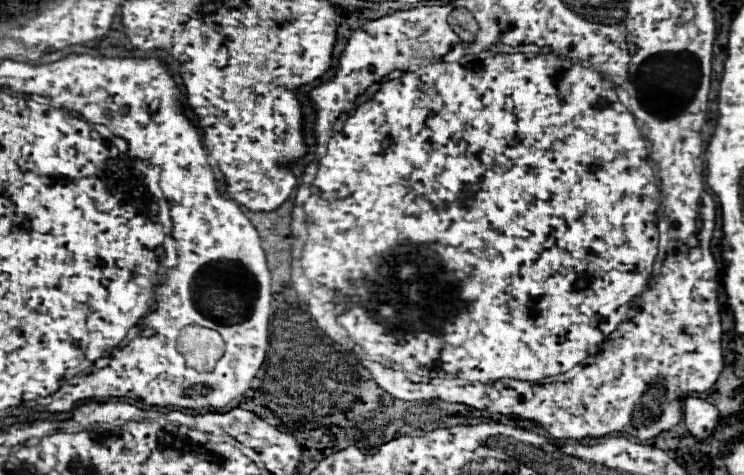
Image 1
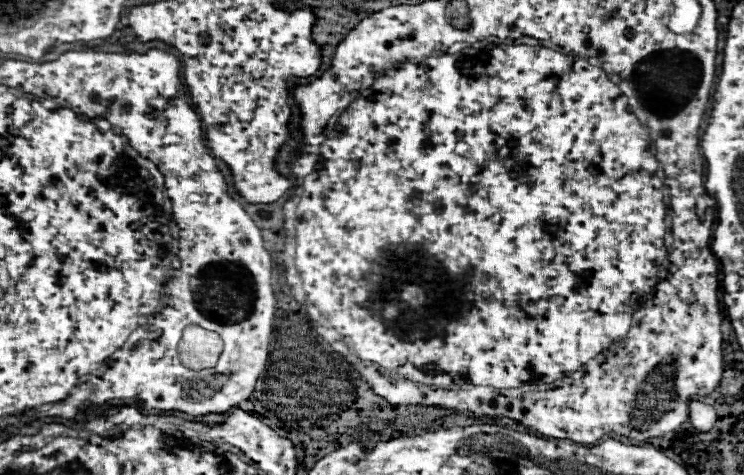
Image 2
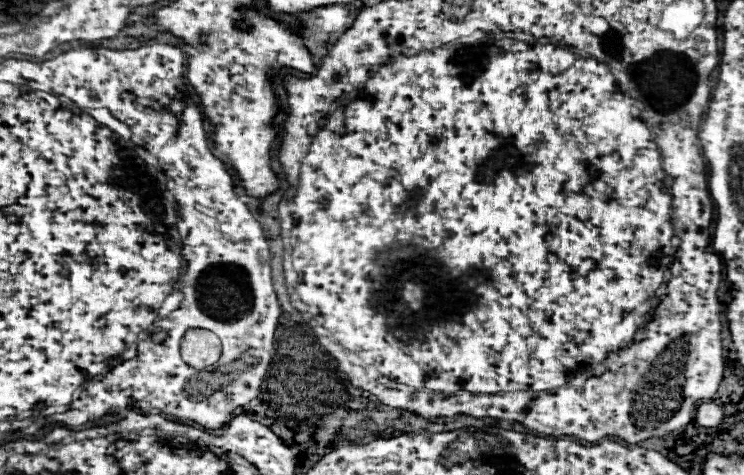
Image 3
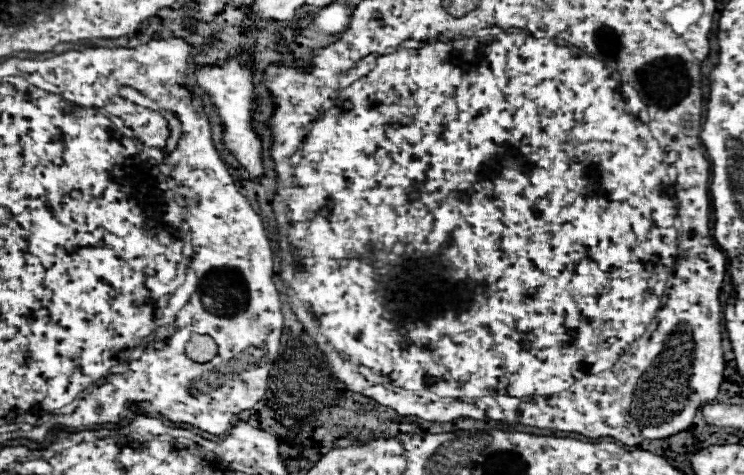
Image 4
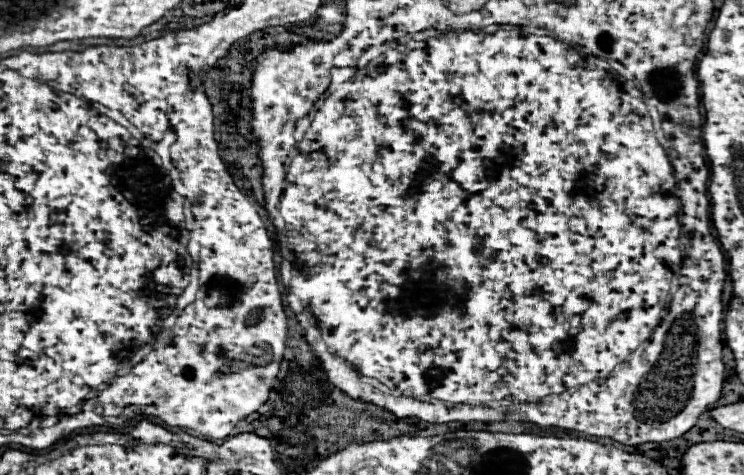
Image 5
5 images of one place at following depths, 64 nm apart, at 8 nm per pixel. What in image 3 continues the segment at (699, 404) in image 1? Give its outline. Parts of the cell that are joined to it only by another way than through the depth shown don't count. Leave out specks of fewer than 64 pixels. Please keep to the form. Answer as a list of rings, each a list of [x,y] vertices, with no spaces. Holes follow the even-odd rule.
[[[700,404],[696,410],[696,424],[706,428],[716,427],[724,420],[724,410],[716,404]]]

